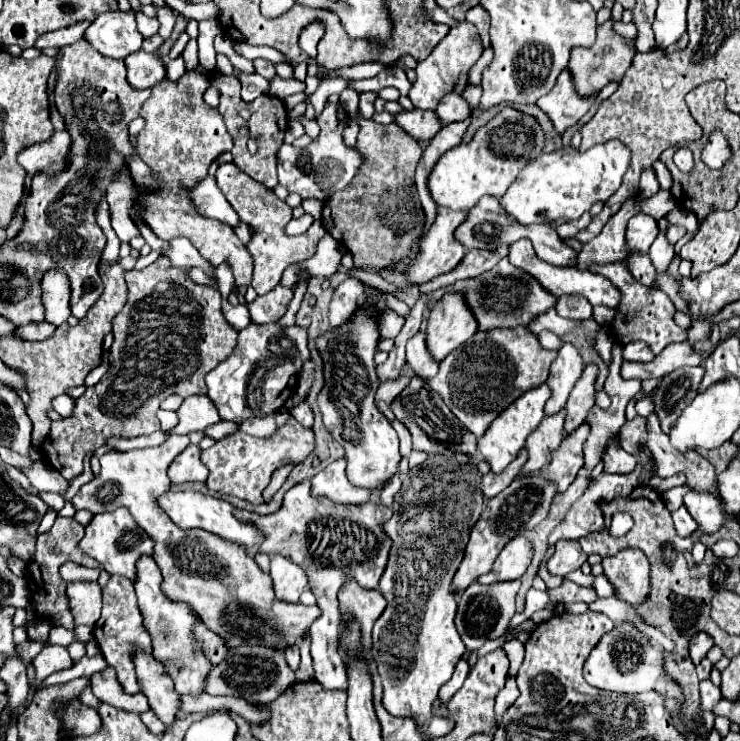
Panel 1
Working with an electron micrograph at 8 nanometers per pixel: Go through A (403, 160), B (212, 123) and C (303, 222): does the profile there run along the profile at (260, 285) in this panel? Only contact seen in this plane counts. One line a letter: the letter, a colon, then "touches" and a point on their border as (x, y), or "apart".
A: touches (324, 226)
B: touches (253, 262)
C: touches (295, 235)

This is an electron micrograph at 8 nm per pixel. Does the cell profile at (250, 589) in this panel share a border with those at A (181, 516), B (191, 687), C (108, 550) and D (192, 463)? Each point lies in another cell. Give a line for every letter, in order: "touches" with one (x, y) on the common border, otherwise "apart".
A: touches (197, 528)
B: touches (166, 594)
C: touches (134, 521)
D: touches (172, 461)

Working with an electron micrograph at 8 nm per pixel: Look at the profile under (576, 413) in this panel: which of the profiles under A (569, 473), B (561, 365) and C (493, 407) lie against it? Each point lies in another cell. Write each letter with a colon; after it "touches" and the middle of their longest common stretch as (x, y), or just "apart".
A: touches (576, 428)
B: touches (574, 386)
C: apart

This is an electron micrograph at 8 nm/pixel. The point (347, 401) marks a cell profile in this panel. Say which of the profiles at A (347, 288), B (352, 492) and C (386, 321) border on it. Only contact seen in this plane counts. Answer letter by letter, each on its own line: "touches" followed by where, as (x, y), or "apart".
A: touches (350, 316)
B: touches (350, 480)
C: touches (378, 325)

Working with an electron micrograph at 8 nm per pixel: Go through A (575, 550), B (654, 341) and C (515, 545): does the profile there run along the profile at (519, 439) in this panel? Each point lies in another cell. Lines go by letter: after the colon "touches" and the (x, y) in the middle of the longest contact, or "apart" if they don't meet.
A: apart
B: apart
C: apart

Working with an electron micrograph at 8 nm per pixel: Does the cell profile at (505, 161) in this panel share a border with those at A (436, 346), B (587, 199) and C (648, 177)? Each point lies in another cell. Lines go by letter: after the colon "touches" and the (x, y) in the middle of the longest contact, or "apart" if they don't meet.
A: apart
B: touches (518, 173)
C: apart

